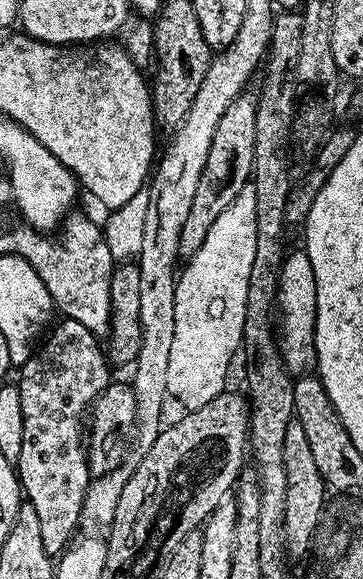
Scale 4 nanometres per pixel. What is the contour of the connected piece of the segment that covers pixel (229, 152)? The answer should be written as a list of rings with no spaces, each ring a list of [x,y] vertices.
[[[246,90],[222,114],[214,138],[210,141],[210,154],[206,154],[206,166],[202,166],[202,178],[198,178],[198,187],[194,193],[194,203],[190,206],[190,215],[182,225],[182,236],[178,238],[179,255],[189,258],[199,250],[206,240],[206,234],[217,221],[222,210],[226,210],[234,198],[252,179],[252,163],[256,149],[256,99],[257,93]]]

